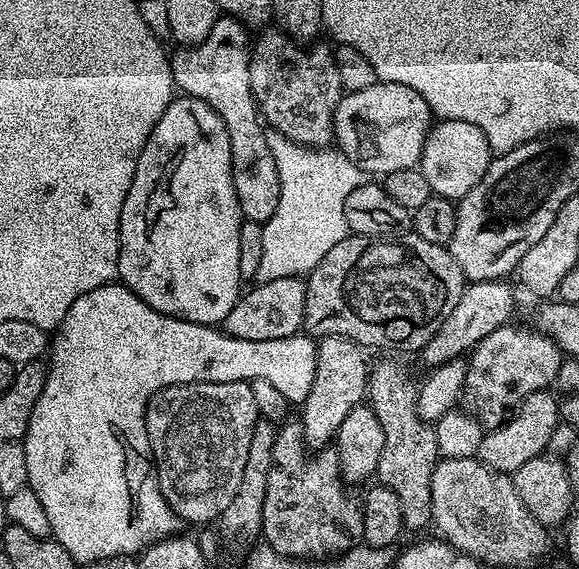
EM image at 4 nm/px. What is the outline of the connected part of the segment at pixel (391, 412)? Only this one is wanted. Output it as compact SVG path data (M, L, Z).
M379 361L370 366L367 378L367 397L372 411L381 419L381 428L385 430L385 448L381 450L381 463L377 474L378 484L389 487L393 495L401 503L401 519L408 530L423 529L432 524L433 495L431 494L431 480L435 465L440 461L437 435L432 422L423 421L417 411L419 385L411 382L411 373L399 361Z

